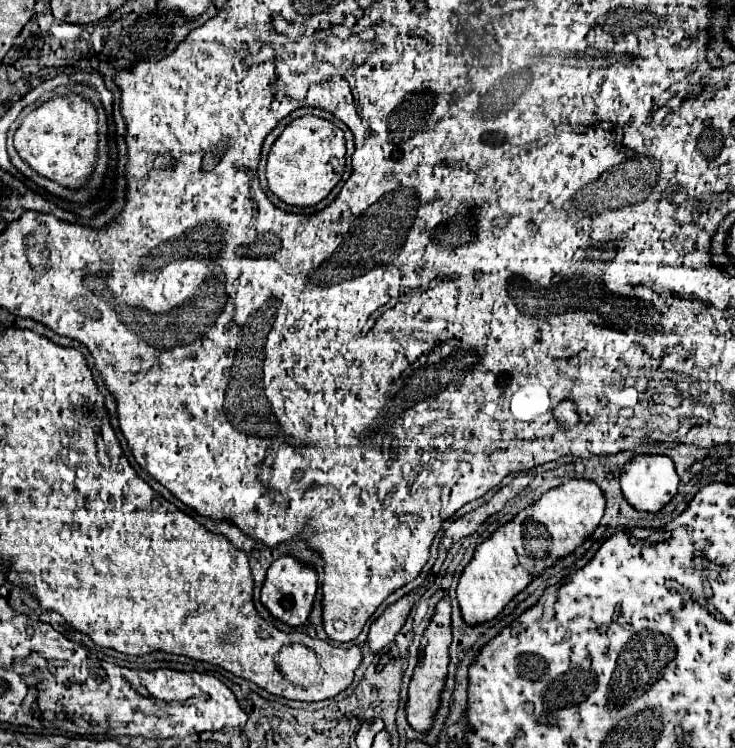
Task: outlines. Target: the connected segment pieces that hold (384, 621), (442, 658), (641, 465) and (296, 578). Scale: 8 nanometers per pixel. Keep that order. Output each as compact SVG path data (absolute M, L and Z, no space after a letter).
M407 596L399 598L395 604L387 606L385 612L377 620L373 620L373 624L369 628L369 638L367 638L369 650L377 652L385 644L389 644L395 638L395 634L401 630L401 626L405 624L409 610L411 610L411 602Z
M443 598L435 606L435 614L429 622L429 644L421 652L421 660L413 670L413 678L409 682L409 692L407 692L405 716L407 716L407 722L417 732L429 730L433 722L433 712L439 706L439 694L443 690L443 682L447 676L447 664L449 664L449 644L451 644L451 604L447 598Z
M637 454L637 456L633 456L623 466L619 482L621 482L621 490L623 490L625 500L633 508L645 510L645 512L661 510L675 496L675 492L679 488L679 476L675 472L675 464L665 454Z
M285 554L269 566L267 580L265 580L263 590L261 590L261 602L271 612L273 618L277 618L289 626L301 626L309 618L309 612L311 612L313 600L315 600L315 592L317 592L315 566L295 558L293 554Z

